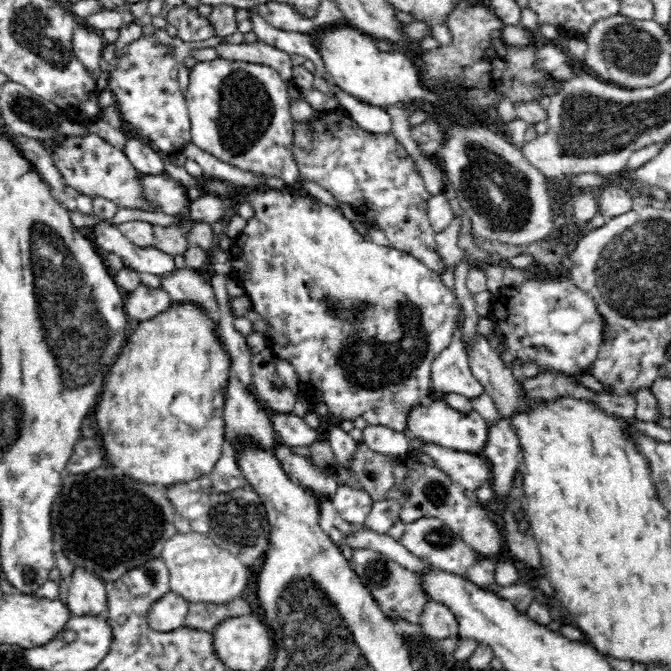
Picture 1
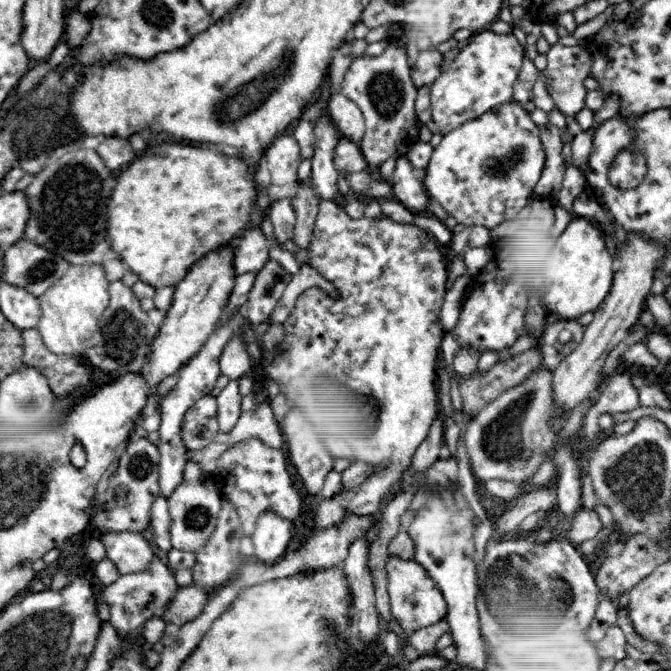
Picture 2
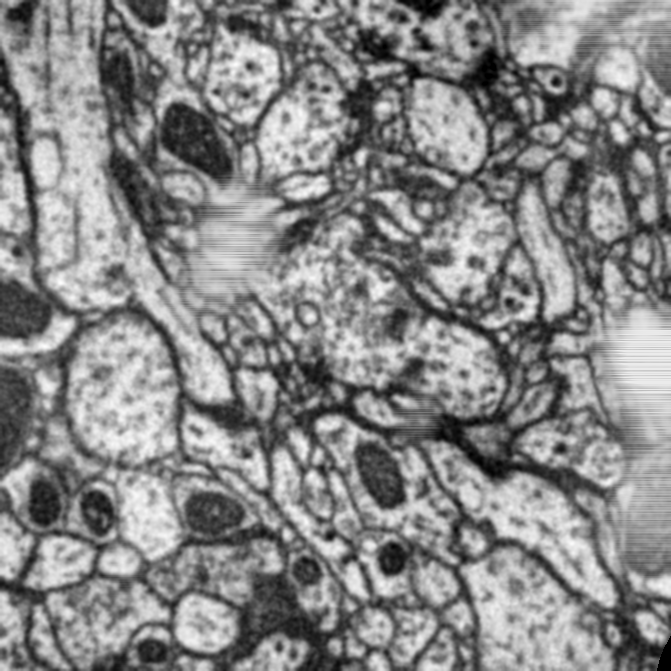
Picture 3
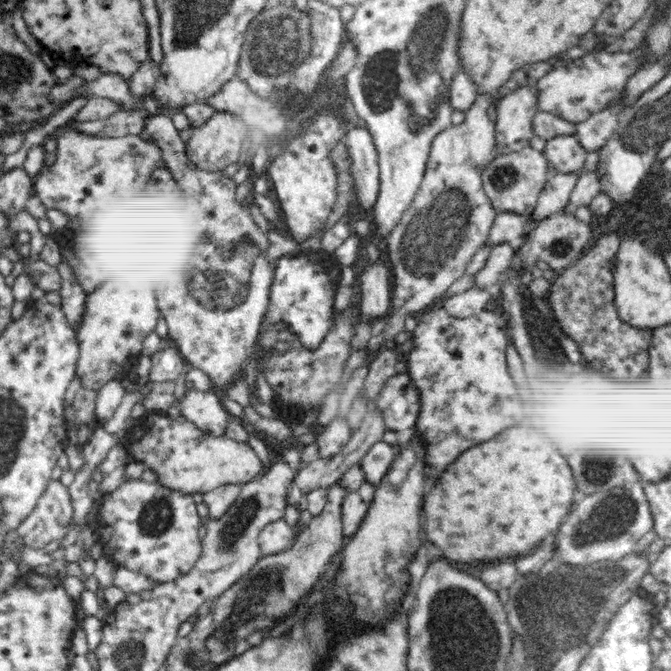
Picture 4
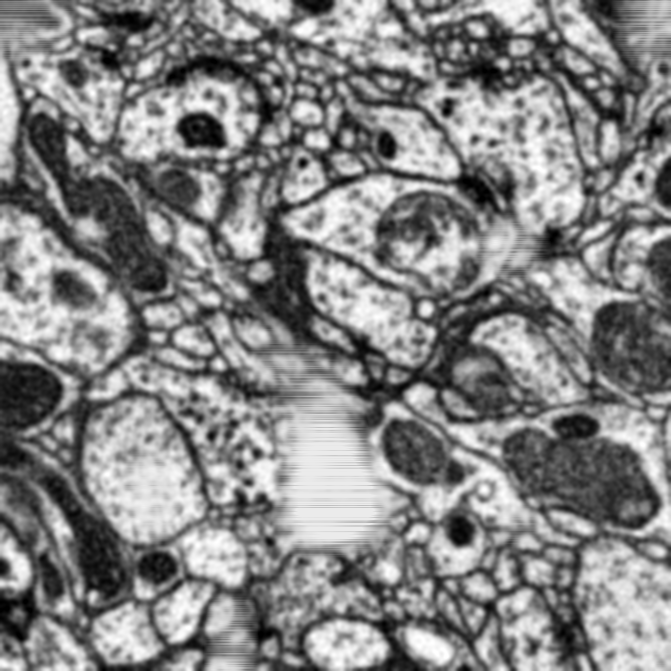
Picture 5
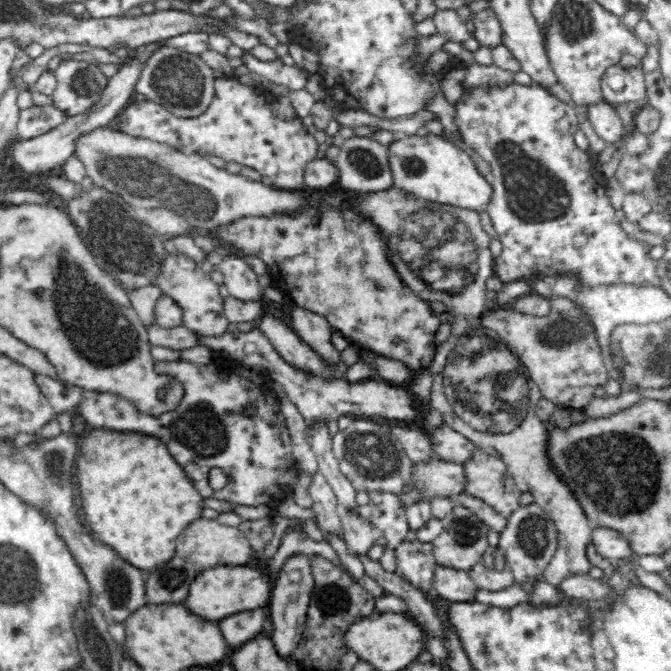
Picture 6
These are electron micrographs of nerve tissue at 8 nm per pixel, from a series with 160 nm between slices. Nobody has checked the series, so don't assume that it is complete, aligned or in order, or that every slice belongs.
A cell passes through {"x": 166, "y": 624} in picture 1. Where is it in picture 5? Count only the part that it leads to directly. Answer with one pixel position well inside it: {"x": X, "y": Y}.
{"x": 224, "y": 614}

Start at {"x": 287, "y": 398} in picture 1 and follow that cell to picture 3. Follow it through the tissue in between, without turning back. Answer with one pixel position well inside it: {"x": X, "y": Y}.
{"x": 252, "y": 351}

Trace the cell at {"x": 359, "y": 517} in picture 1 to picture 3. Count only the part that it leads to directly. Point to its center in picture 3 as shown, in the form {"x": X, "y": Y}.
{"x": 317, "y": 497}

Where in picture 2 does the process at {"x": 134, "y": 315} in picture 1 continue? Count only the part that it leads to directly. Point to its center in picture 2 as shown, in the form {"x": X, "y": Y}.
{"x": 283, "y": 156}

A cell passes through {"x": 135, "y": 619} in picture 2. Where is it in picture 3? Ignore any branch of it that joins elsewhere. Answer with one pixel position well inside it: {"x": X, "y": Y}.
{"x": 415, "y": 630}

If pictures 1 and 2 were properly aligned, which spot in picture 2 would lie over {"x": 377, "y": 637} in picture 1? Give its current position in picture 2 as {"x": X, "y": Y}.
{"x": 79, "y": 500}

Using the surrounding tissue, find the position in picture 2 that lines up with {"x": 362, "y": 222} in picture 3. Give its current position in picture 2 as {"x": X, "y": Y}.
{"x": 439, "y": 282}

